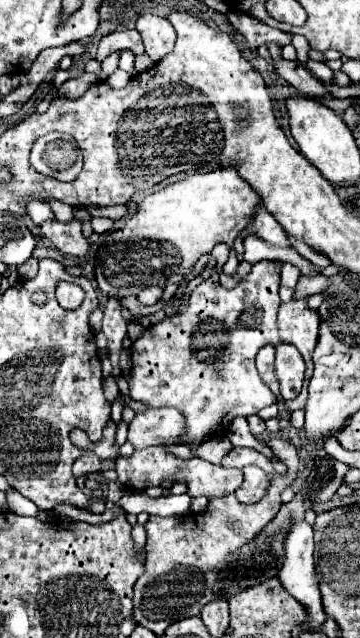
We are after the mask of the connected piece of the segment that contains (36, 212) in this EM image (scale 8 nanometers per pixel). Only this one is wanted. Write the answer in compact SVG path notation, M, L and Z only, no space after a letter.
M25 200L25 206L27 206L27 214L33 218L35 224L41 224L45 218L51 218L53 212L51 208L43 202L43 200Z

